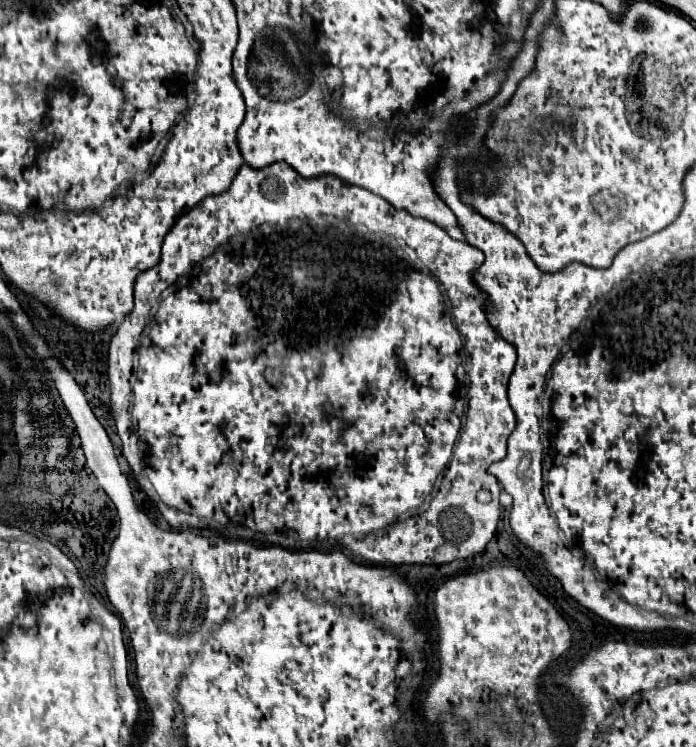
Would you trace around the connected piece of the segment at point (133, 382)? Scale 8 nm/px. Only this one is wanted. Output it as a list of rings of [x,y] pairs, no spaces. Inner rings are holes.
[[[276,162],[264,170],[242,166],[226,192],[204,198],[190,212],[176,220],[164,238],[160,264],[152,270],[146,270],[136,280],[134,308],[118,326],[110,342],[110,410],[116,420],[116,432],[122,440],[122,454],[128,460],[142,490],[152,501],[155,499],[154,494],[160,494],[160,502],[164,502],[168,510],[188,514],[188,522],[192,522],[192,526],[198,530],[212,528],[228,540],[248,540],[290,550],[326,548],[328,542],[338,544],[342,540],[342,548],[374,564],[446,564],[458,558],[480,554],[492,540],[500,520],[500,484],[486,472],[486,468],[492,462],[504,458],[506,440],[516,428],[516,418],[506,396],[508,378],[516,362],[516,348],[494,334],[494,330],[488,326],[488,320],[484,318],[484,306],[480,306],[480,290],[472,286],[472,270],[482,262],[484,256],[478,248],[450,238],[446,230],[438,228],[430,220],[412,216],[406,210],[398,210],[384,198],[342,182],[332,174],[324,174],[320,178],[300,178],[300,174],[296,174],[296,170],[292,170],[286,162]],[[428,272],[442,284],[448,300],[452,302],[452,318],[438,282]],[[266,304],[270,304],[270,310],[284,310],[284,318],[290,330],[288,338],[282,332],[270,330],[270,320],[262,316],[262,308]],[[456,328],[460,330],[464,344]],[[342,334],[348,334],[350,340],[348,344],[338,346]],[[286,340],[294,340],[296,348],[288,348],[292,344],[286,344]],[[464,346],[472,362],[464,426],[478,426],[478,430],[460,430],[466,398],[456,394],[460,390],[456,370],[466,362],[466,356],[460,356],[464,354]],[[442,472],[444,476],[438,494],[430,500],[430,504],[426,504],[426,492],[434,488],[434,482]],[[482,488],[492,492],[492,500],[486,504],[478,502],[476,498]],[[346,538],[354,538],[358,542],[352,544],[346,542]]]

